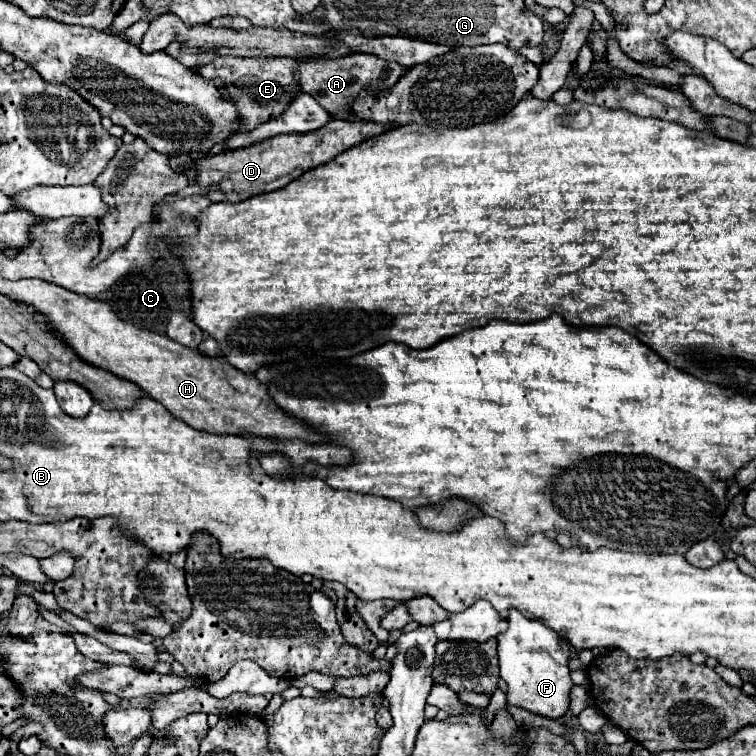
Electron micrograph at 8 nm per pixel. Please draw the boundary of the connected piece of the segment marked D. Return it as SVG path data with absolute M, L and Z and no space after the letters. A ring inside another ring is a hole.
M329 120L323 128L309 132L309 134L279 134L261 142L255 142L241 150L221 152L215 156L207 156L201 160L195 160L193 166L197 170L195 182L201 188L217 186L229 202L241 202L245 198L265 194L269 190L279 190L281 186L287 186L295 178L299 178L303 172L333 160L343 150L359 144L359 140L367 140L373 134L381 134L393 126L383 126L375 122L363 122L363 120Z

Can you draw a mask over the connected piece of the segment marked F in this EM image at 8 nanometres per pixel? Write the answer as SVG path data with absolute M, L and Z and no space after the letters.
M513 610L509 614L509 628L503 636L497 636L499 642L499 664L501 664L501 678L507 682L507 702L511 706L529 710L531 714L539 714L545 718L559 718L565 716L571 702L571 678L569 678L569 642L561 640L551 628L541 622L531 622L521 612Z

